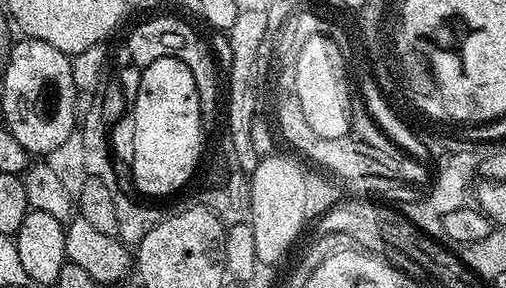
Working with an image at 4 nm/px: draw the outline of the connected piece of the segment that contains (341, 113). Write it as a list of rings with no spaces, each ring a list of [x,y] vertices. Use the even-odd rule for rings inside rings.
[[[312,35],[305,39],[297,53],[295,79],[298,104],[302,104],[302,116],[306,116],[306,124],[310,124],[310,128],[318,132],[318,136],[341,138],[352,127],[354,90],[346,84],[343,57],[344,53],[339,45],[326,35]]]

